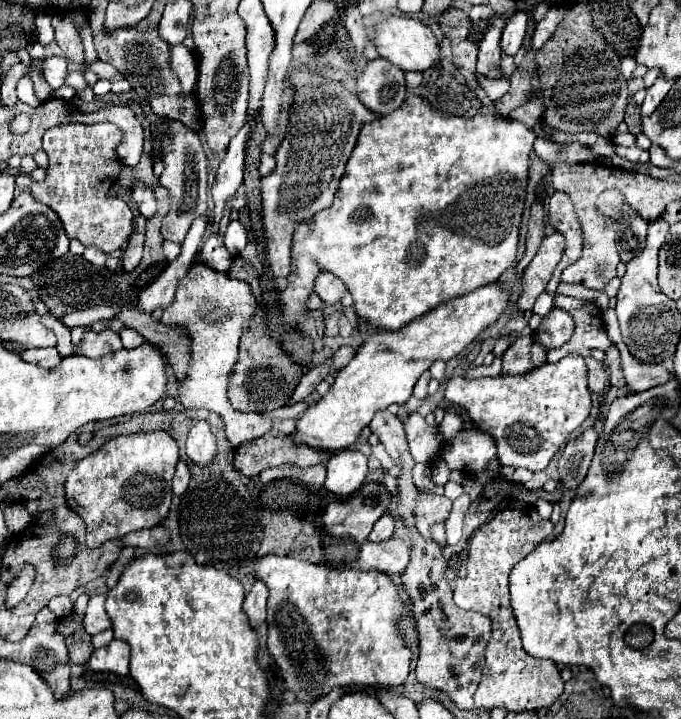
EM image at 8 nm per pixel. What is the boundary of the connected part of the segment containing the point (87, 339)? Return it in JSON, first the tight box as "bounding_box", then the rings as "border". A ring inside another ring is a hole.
{"bounding_box":[79,329,123,357],"border":[[[105,329],[101,333],[87,331],[83,335],[83,341],[81,341],[79,349],[81,349],[81,355],[85,355],[85,357],[103,357],[111,351],[123,349],[123,343],[121,343],[119,335],[111,329]]]}

